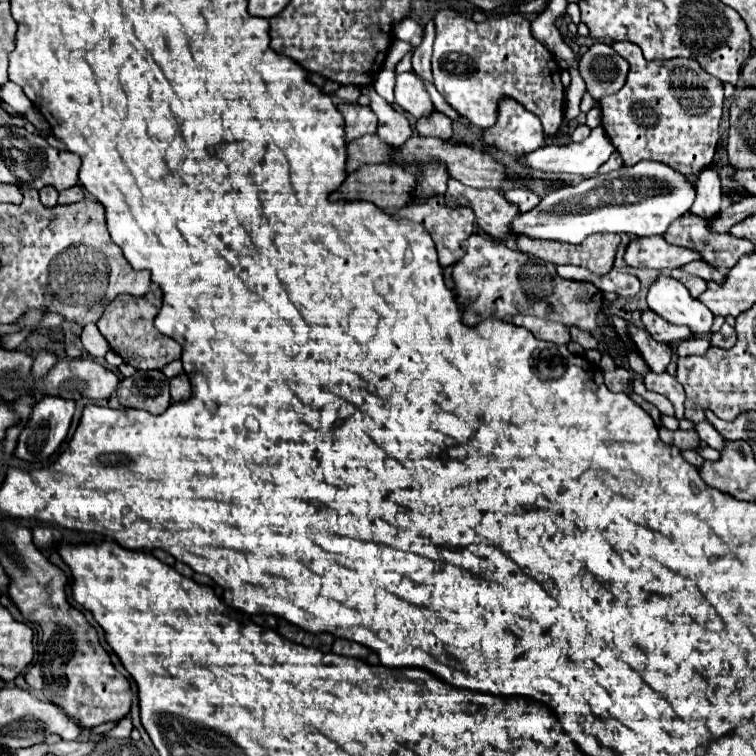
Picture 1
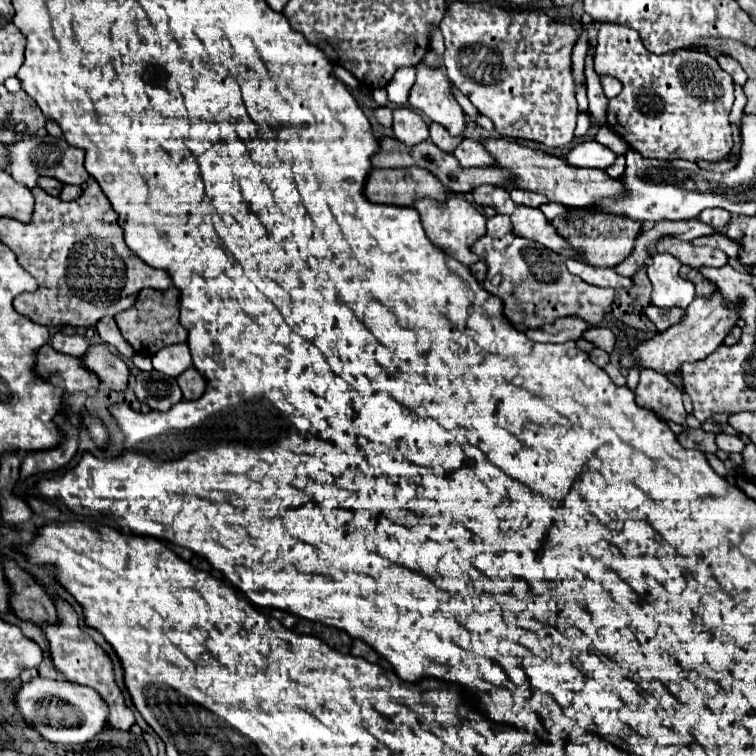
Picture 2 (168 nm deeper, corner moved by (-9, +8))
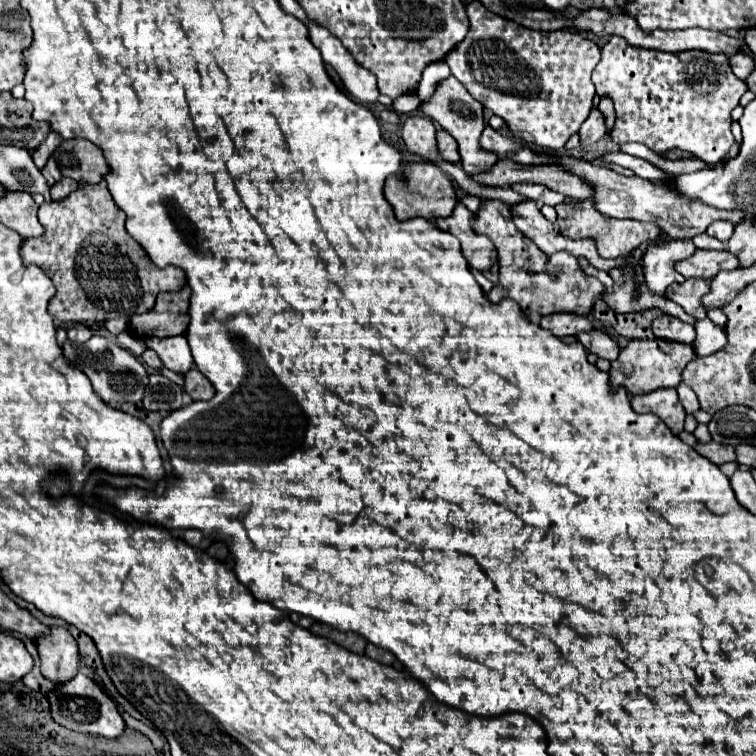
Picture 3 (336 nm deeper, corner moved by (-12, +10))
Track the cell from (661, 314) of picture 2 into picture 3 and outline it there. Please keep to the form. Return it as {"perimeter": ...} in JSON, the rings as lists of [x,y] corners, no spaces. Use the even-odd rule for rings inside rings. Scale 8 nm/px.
{"perimeter":[[[662,314],[660,318],[656,318],[652,322],[652,330],[654,330],[654,336],[660,340],[672,340],[672,342],[682,342],[682,344],[692,344],[696,336],[694,326],[684,324],[678,318],[668,316],[668,314]]]}

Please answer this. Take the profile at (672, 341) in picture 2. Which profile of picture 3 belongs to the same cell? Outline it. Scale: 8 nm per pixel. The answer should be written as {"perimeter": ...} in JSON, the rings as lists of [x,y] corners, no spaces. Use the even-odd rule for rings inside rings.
{"perimeter":[[[630,340],[620,356],[610,364],[610,388],[616,392],[620,386],[626,388],[630,396],[648,394],[658,388],[676,388],[682,382],[682,370],[694,358],[692,346],[666,340]]]}

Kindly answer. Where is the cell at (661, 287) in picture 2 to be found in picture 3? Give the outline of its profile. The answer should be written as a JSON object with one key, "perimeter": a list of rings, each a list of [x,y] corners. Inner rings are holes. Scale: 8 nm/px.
{"perimeter":[[[666,240],[660,244],[650,244],[644,254],[646,286],[658,296],[664,296],[666,288],[672,282],[683,283],[685,278],[675,270],[674,266],[678,260],[690,258],[694,250],[696,246],[686,240]]]}

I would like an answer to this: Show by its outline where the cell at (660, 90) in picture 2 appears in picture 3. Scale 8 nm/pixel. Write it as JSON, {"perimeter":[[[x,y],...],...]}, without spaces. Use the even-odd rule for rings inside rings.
{"perimeter":[[[610,36],[610,40],[604,44],[602,60],[596,64],[592,72],[592,82],[600,98],[608,96],[614,102],[616,124],[614,130],[610,132],[614,144],[622,146],[626,142],[642,142],[654,152],[680,148],[708,164],[718,164],[734,144],[734,136],[730,132],[732,126],[730,114],[740,104],[742,94],[748,90],[746,82],[734,76],[728,56],[700,50],[688,50],[676,54],[646,50],[626,44],[626,40],[620,36]]]}

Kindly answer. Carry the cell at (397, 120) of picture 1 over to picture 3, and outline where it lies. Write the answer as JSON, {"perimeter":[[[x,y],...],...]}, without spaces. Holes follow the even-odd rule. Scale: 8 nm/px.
{"perimeter":[[[408,116],[402,124],[402,140],[408,148],[408,152],[422,156],[428,162],[442,164],[446,162],[438,154],[436,146],[436,128],[434,122],[426,116]]]}

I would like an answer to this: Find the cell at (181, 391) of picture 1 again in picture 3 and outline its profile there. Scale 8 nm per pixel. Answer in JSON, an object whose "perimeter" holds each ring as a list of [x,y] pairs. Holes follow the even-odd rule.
{"perimeter":[[[192,368],[190,372],[184,374],[184,388],[192,400],[210,400],[216,394],[216,390],[208,382],[208,378],[204,378],[204,374],[196,368]]]}

